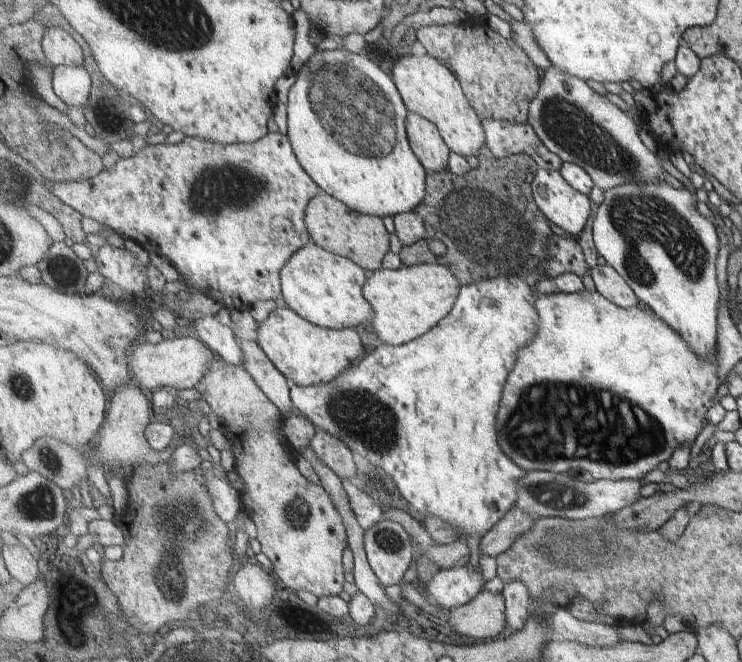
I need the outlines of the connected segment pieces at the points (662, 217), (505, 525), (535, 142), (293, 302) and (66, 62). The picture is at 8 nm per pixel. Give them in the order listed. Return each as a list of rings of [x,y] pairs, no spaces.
[[[666,177],[659,182],[627,182],[620,184],[617,188],[611,188],[604,192],[604,202],[599,206],[594,221],[594,240],[596,248],[600,256],[605,259],[606,263],[615,268],[619,274],[622,274],[627,280],[629,286],[637,294],[637,297],[645,303],[663,322],[667,322],[675,332],[679,332],[683,336],[683,340],[689,344],[689,348],[699,354],[701,358],[709,358],[715,350],[718,350],[718,316],[719,316],[719,278],[717,278],[717,258],[719,258],[719,234],[717,228],[705,218],[704,212],[699,212],[695,205],[695,197],[691,194],[691,190],[668,181]]]
[[[514,507],[509,510],[497,522],[497,526],[491,528],[480,540],[480,555],[499,558],[505,552],[510,551],[518,539],[533,530],[536,520],[521,508]]]
[[[485,118],[482,124],[487,136],[486,146],[494,156],[505,159],[526,153],[540,168],[559,172],[563,169],[563,160],[545,146],[531,124],[513,124],[495,118]]]
[[[314,241],[293,254],[281,272],[285,303],[305,320],[316,326],[341,328],[368,328],[375,316],[373,306],[364,298],[364,284],[370,273],[348,257],[328,252]]]
[[[56,24],[48,25],[42,38],[42,50],[47,62],[57,66],[83,66],[85,56],[81,44]]]

